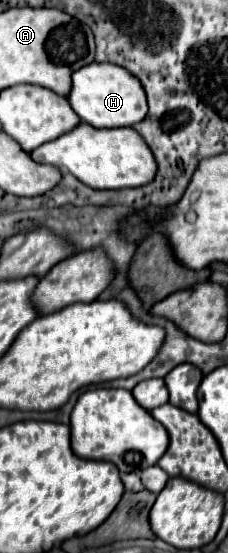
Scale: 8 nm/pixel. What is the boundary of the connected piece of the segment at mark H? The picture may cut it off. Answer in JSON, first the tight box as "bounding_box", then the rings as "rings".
{"bounding_box":[68,62,148,128],"rings":[[[92,62],[72,74],[72,90],[68,94],[72,110],[80,116],[82,122],[88,122],[96,128],[120,128],[132,126],[144,120],[148,106],[142,84],[136,76],[116,64],[98,64]]]}

